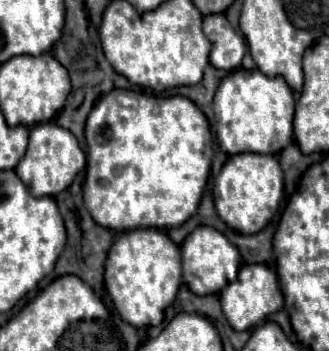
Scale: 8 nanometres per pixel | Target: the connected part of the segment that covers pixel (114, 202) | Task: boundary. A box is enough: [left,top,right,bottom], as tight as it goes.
[83,90,212,230]

